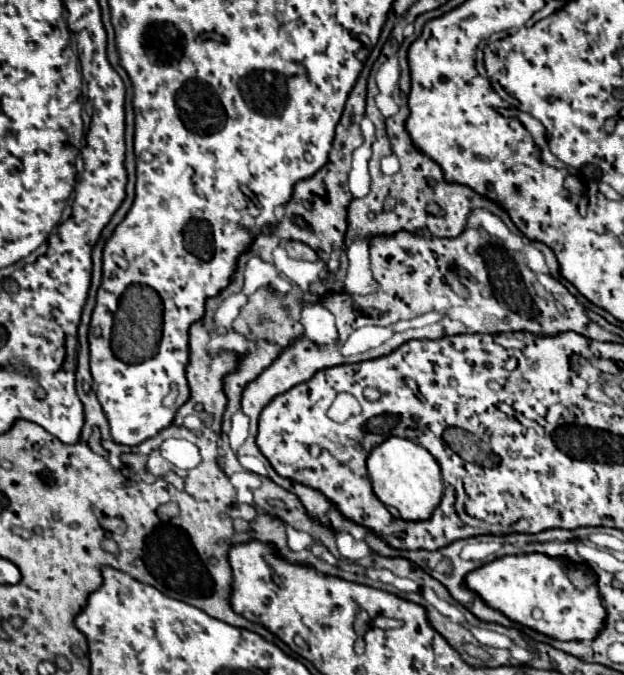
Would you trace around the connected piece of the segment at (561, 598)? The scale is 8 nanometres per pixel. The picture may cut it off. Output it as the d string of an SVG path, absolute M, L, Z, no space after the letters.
M531 553L531 555L507 555L467 575L467 587L477 593L485 605L501 611L513 623L533 629L557 641L591 641L603 629L605 609L595 585L585 591L577 591L557 559Z

